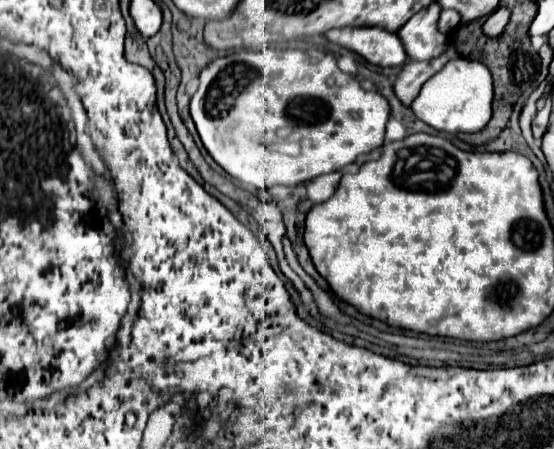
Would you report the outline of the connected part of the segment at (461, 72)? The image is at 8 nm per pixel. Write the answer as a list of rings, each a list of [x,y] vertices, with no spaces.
[[[458,57],[424,82],[420,94],[410,104],[416,118],[442,132],[480,132],[492,116],[492,76],[482,62]]]

